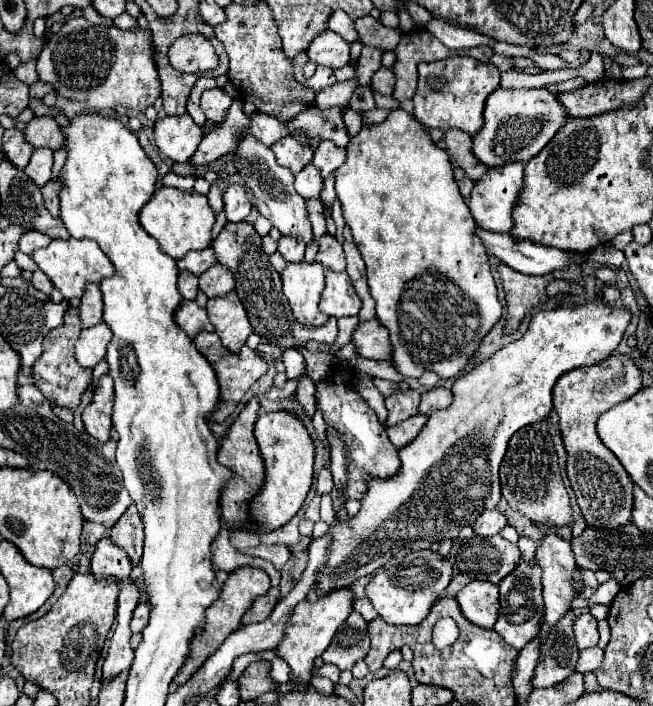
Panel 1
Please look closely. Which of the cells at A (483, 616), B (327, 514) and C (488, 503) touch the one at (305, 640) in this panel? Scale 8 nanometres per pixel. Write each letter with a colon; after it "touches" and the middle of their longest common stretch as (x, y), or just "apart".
A: apart
B: apart
C: touches (329, 591)

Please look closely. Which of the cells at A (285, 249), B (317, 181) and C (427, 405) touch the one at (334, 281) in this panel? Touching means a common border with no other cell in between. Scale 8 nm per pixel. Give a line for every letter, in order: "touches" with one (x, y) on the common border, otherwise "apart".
A: apart
B: apart
C: apart

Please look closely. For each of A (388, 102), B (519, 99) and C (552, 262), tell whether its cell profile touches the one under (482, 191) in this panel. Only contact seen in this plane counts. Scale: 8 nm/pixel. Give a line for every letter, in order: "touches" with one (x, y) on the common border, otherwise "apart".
A: apart
B: touches (509, 163)
C: touches (494, 231)

